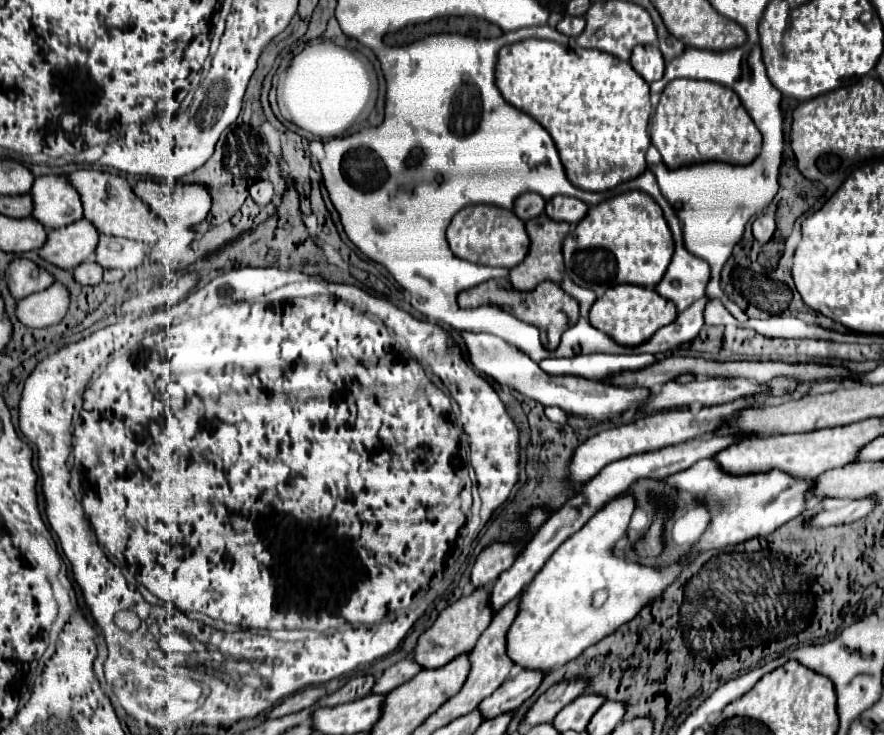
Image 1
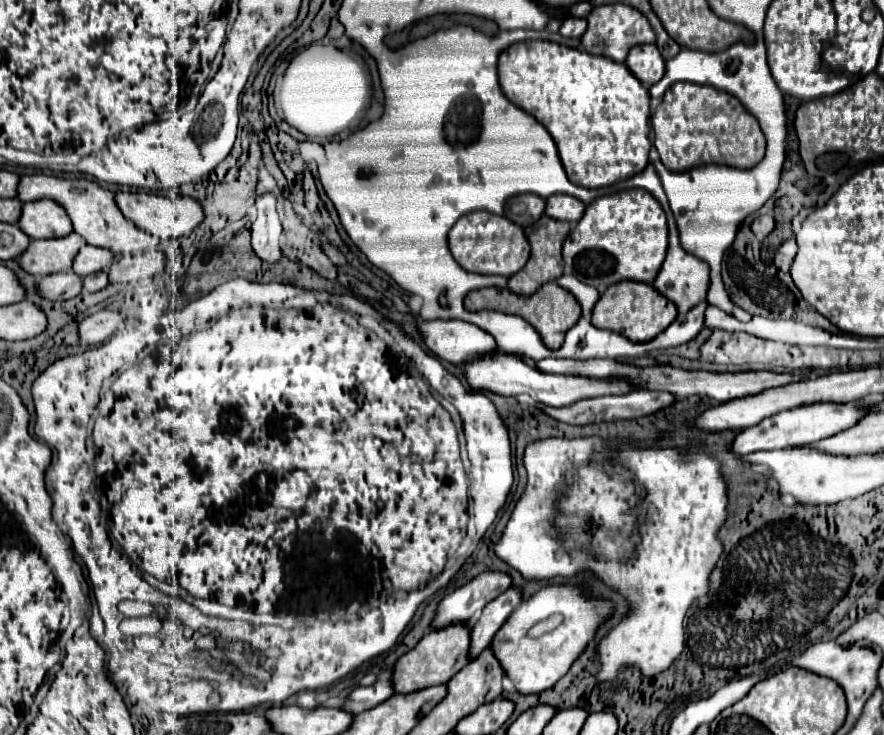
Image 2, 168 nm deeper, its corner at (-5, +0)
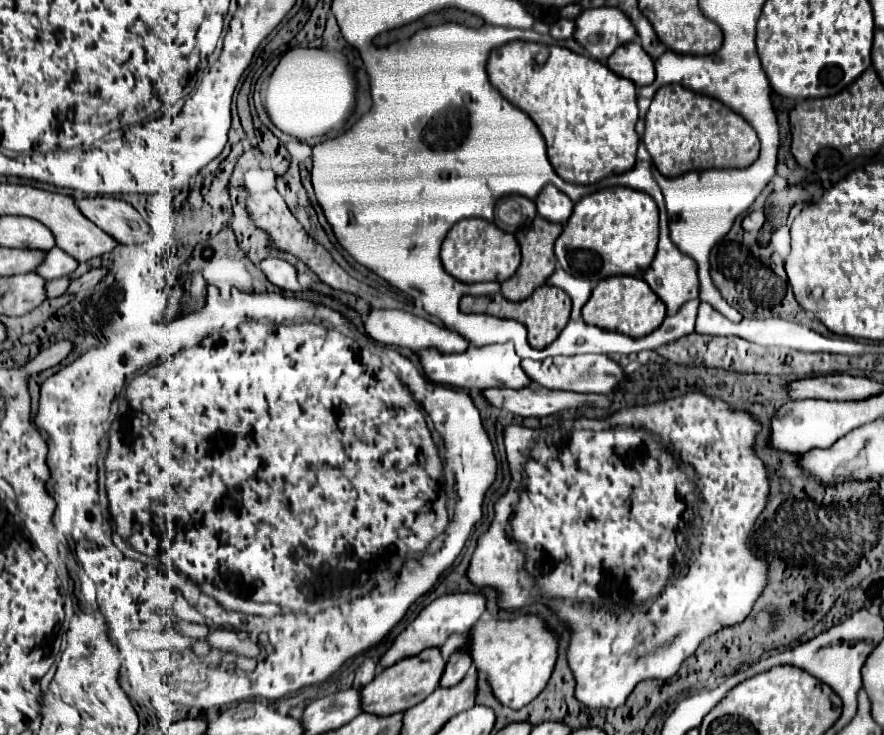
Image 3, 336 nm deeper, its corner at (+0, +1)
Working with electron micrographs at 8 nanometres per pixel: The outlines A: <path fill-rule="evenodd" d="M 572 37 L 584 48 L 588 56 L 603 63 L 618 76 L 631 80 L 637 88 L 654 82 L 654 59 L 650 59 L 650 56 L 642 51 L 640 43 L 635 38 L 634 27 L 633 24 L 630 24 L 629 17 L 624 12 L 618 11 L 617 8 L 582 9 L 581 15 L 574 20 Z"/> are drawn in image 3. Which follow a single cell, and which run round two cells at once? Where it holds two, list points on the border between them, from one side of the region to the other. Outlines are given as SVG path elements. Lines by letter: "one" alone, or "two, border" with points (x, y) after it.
A: two, border (635, 39), (621, 43), (608, 56), (606, 64)

